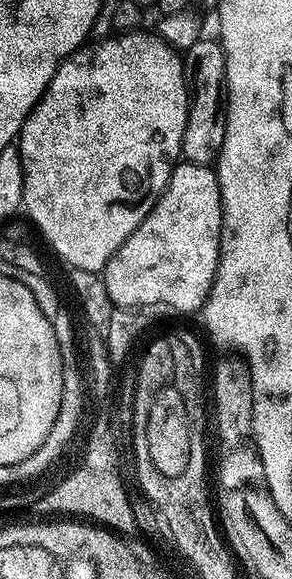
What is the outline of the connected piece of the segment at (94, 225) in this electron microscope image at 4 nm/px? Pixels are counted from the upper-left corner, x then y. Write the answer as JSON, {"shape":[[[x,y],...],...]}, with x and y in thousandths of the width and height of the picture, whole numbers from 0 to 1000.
{"shape":[[[466,50],[432,57],[394,57],[363,67],[342,67],[322,78],[288,78],[250,90],[195,119],[195,126],[168,140],[154,161],[137,168],[130,181],[99,195],[65,225],[58,252],[79,280],[79,349],[113,383],[134,390],[140,404],[161,411],[171,430],[226,459],[260,461],[315,472],[349,470],[366,453],[394,442],[401,430],[497,382],[497,375],[524,361],[545,335],[572,325],[579,283],[610,276],[620,268],[620,244],[634,230],[640,207],[640,142],[627,124],[627,95],[603,83],[579,79],[538,57],[517,60],[493,50]]]}

